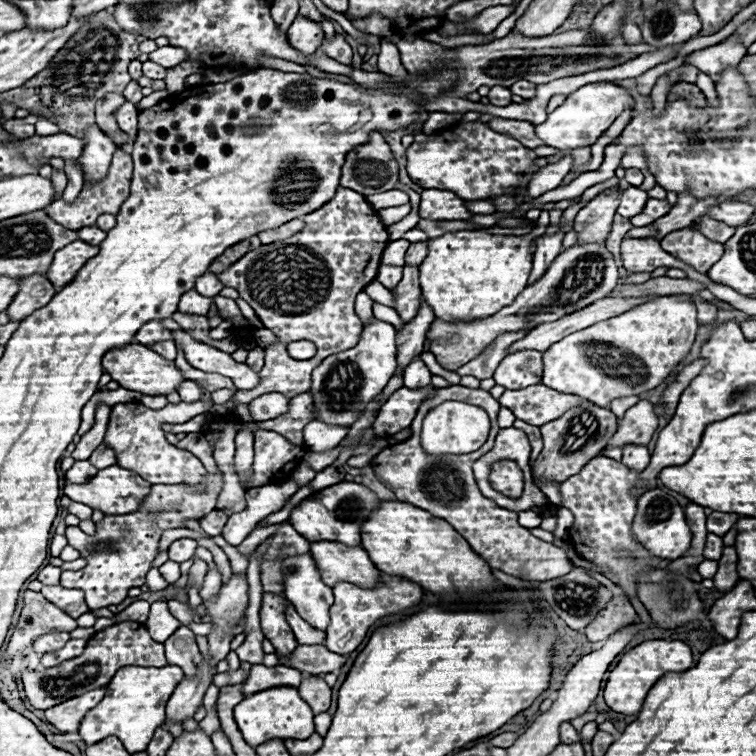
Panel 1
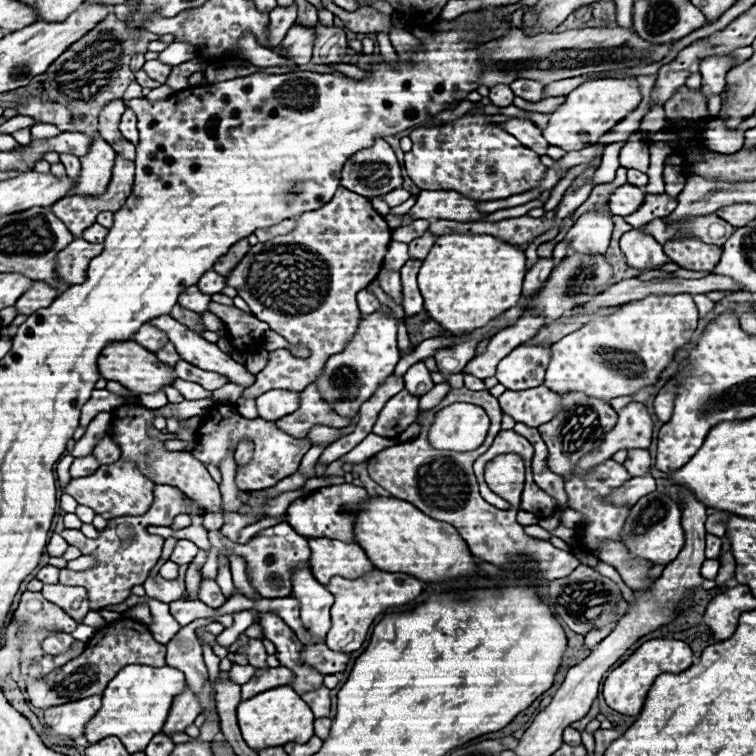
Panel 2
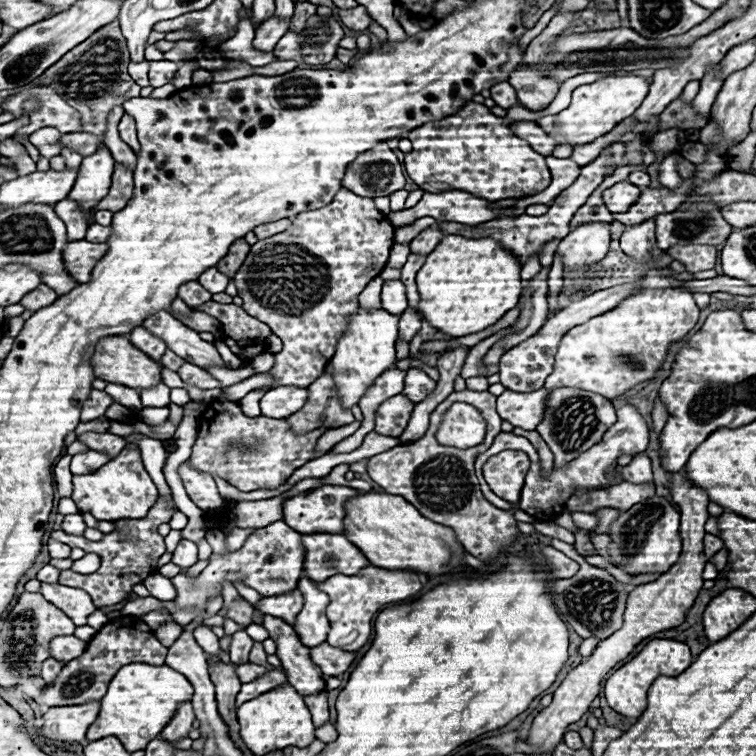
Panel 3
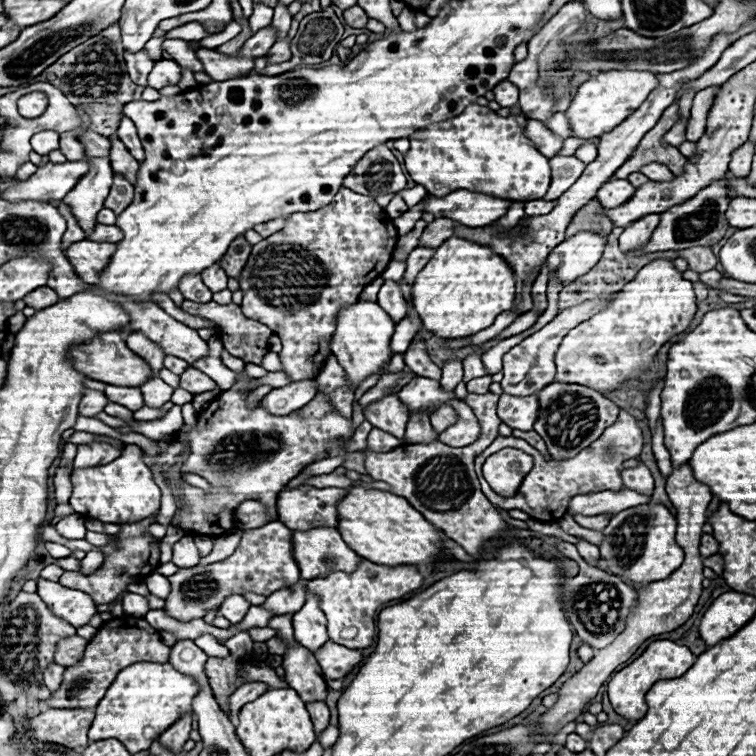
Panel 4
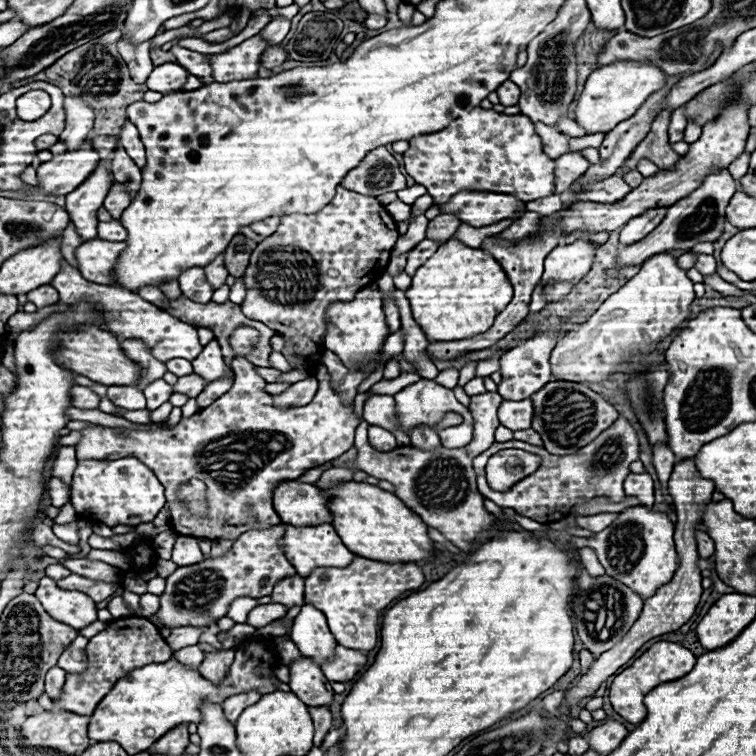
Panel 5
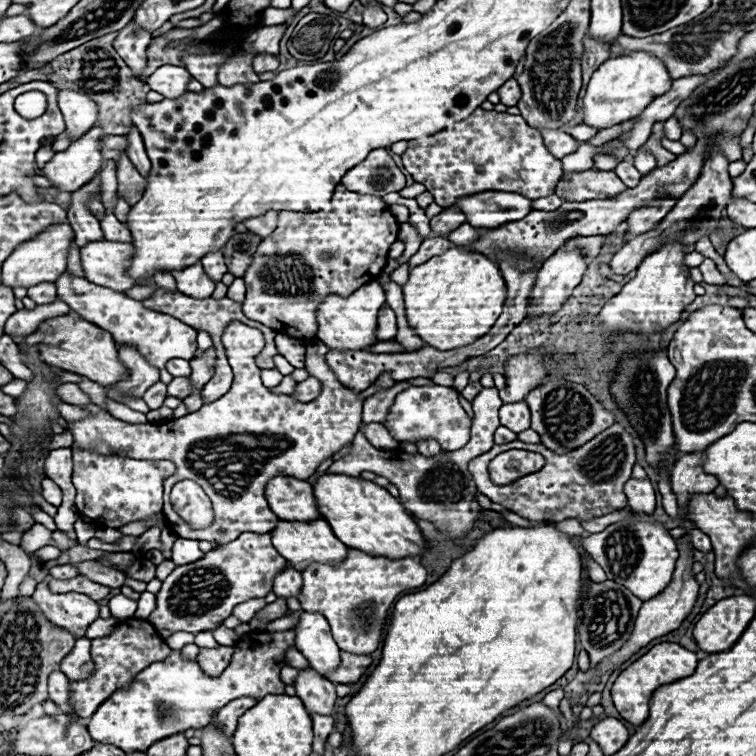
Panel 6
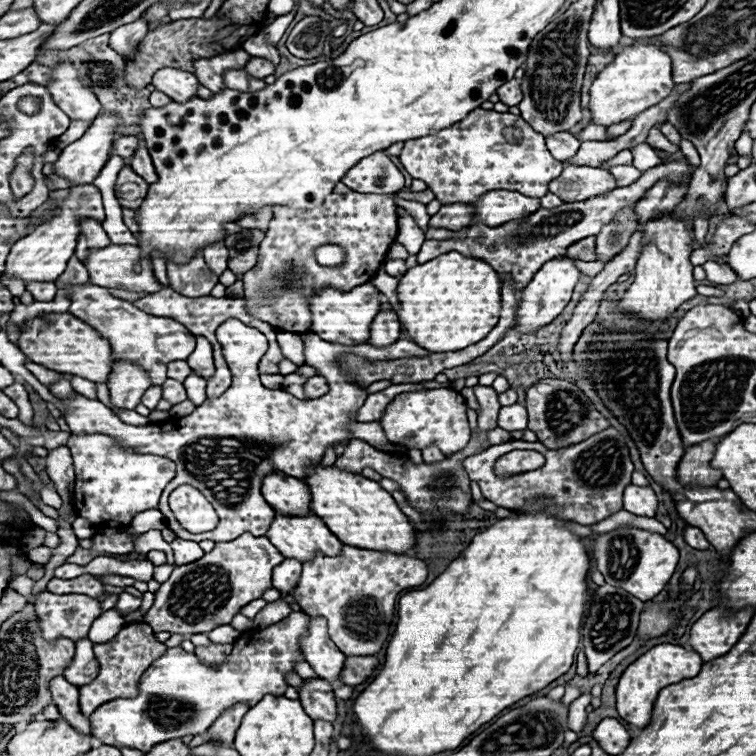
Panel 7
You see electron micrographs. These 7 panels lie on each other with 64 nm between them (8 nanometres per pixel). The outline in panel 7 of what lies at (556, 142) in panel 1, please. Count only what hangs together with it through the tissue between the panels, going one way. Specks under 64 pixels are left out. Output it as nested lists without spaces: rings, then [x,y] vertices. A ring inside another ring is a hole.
[[[640,38],[632,46],[624,46],[622,52],[618,52],[616,58],[594,78],[588,102],[592,122],[600,126],[610,126],[624,120],[632,120],[648,106],[654,106],[656,102],[666,98],[666,94],[670,94],[672,88],[674,82],[672,82],[670,56],[662,54],[660,42],[646,44]]]

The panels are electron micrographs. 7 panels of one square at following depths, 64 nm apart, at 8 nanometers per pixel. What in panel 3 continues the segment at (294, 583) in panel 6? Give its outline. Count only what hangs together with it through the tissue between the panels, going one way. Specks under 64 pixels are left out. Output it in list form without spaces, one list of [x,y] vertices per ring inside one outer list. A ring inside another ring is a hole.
[[[292,590],[290,594],[282,594],[278,598],[262,598],[258,604],[254,604],[256,610],[262,614],[272,614],[276,618],[286,620],[290,626],[294,626],[296,616],[302,610],[302,594],[298,590]]]

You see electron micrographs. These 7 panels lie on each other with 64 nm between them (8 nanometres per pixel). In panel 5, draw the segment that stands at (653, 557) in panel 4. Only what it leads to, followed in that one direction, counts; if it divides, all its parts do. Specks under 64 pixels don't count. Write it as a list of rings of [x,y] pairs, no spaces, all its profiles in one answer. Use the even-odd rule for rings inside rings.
[[[632,506],[618,514],[618,518],[594,538],[574,536],[570,538],[572,546],[578,548],[590,546],[596,550],[600,564],[606,568],[606,574],[626,582],[632,590],[636,590],[642,598],[646,594],[654,594],[662,582],[670,582],[674,570],[678,568],[678,552],[674,548],[674,524],[668,520],[664,512],[650,510],[646,506]]]

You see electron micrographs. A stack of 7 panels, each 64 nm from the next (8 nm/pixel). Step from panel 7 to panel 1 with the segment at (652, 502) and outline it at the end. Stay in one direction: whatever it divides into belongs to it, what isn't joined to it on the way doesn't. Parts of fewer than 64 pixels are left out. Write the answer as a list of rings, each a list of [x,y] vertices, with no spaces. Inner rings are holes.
[[[626,444],[626,446],[622,446],[622,462],[626,462],[626,466],[634,466],[634,470],[642,472],[650,462],[650,452],[646,446]]]

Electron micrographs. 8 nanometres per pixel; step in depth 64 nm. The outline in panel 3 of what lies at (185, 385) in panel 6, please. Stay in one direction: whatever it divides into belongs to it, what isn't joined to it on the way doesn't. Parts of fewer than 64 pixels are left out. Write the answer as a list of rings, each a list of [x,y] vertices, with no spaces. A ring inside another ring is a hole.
[[[184,362],[180,368],[178,368],[178,374],[180,378],[186,382],[186,384],[192,384],[192,386],[198,386],[202,390],[210,390],[210,388],[220,388],[220,382],[206,370],[190,364],[190,362]]]

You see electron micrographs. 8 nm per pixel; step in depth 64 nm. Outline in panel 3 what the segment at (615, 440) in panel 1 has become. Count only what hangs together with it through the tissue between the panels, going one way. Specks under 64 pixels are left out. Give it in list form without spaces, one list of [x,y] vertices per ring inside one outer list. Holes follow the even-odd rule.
[[[626,404],[626,406],[618,408],[616,414],[618,414],[618,422],[616,422],[610,430],[606,430],[604,438],[602,438],[596,446],[592,446],[590,450],[586,450],[584,454],[580,454],[574,462],[566,464],[564,468],[554,470],[552,476],[546,478],[546,480],[542,480],[542,472],[540,472],[540,464],[538,464],[538,452],[534,450],[534,446],[532,446],[526,438],[522,438],[522,436],[516,436],[516,434],[512,434],[512,432],[500,432],[500,434],[494,438],[492,446],[490,446],[484,454],[480,454],[480,456],[476,458],[476,476],[478,476],[478,480],[480,480],[480,490],[482,490],[484,498],[486,498],[490,504],[498,506],[500,510],[512,510],[512,504],[506,502],[506,500],[502,500],[502,498],[498,498],[498,496],[488,488],[488,484],[484,482],[484,478],[482,478],[482,464],[486,462],[486,458],[490,458],[490,456],[494,456],[494,454],[498,454],[498,452],[503,450],[519,450],[526,452],[528,458],[530,458],[530,470],[528,470],[528,474],[526,474],[526,484],[524,484],[524,488],[522,488],[522,496],[520,496],[518,508],[524,510],[524,512],[528,512],[530,516],[534,516],[538,522],[554,520],[554,518],[558,516],[556,512],[562,512],[562,510],[564,510],[564,502],[572,496],[574,486],[600,486],[602,482],[606,482],[606,470],[608,470],[610,466],[616,466],[616,458],[618,458],[618,456],[622,456],[622,454],[638,454],[638,450],[644,452],[644,450],[648,448],[648,442],[650,442],[650,428],[648,428],[644,416],[636,410],[636,406]]]

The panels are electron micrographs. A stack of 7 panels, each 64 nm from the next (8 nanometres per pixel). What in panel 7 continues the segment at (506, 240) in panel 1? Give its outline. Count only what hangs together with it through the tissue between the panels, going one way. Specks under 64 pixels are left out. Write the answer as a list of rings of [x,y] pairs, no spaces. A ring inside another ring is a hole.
[[[446,252],[426,264],[410,268],[398,286],[398,318],[408,336],[428,352],[456,352],[480,342],[500,316],[498,272],[480,258]]]

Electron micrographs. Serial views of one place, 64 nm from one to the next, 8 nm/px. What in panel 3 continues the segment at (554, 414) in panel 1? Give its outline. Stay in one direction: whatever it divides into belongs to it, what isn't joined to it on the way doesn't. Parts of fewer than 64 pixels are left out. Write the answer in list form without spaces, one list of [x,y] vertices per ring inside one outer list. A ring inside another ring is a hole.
[[[506,390],[498,396],[498,412],[504,420],[512,422],[514,426],[534,430],[542,420],[546,412],[548,402],[548,390],[532,390],[528,394]]]

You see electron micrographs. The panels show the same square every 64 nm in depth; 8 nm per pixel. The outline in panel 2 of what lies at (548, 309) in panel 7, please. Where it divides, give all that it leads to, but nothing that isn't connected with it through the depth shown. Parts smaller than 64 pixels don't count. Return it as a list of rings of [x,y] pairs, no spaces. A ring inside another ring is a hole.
[[[596,208],[584,212],[566,234],[566,240],[570,242],[568,252],[574,250],[586,254],[604,254],[610,244],[610,234],[612,234],[610,208],[604,210]]]

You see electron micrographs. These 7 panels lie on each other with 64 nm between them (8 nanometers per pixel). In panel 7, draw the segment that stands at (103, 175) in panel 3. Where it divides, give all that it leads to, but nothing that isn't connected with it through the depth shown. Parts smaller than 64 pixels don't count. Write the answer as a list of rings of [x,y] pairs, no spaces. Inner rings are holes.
[[[92,218],[80,220],[80,236],[76,242],[76,254],[80,260],[86,258],[86,250],[92,250],[94,246],[106,246],[106,242],[110,242],[110,240],[106,238],[106,232],[102,230],[100,222],[96,222]]]

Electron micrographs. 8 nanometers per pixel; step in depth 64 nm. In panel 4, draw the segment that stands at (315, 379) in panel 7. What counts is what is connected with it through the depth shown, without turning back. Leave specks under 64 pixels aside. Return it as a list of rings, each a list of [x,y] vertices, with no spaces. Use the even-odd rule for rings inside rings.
[[[292,382],[268,392],[262,400],[262,406],[270,414],[290,414],[306,406],[314,398],[314,394],[314,382]]]

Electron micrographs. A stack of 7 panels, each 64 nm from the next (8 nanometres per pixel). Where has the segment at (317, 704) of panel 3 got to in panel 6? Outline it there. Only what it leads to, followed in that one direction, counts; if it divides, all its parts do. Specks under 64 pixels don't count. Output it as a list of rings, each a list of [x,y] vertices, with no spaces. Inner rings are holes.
[[[312,714],[312,720],[314,720],[314,752],[324,754],[326,738],[332,732],[334,718],[326,716],[326,714]]]

